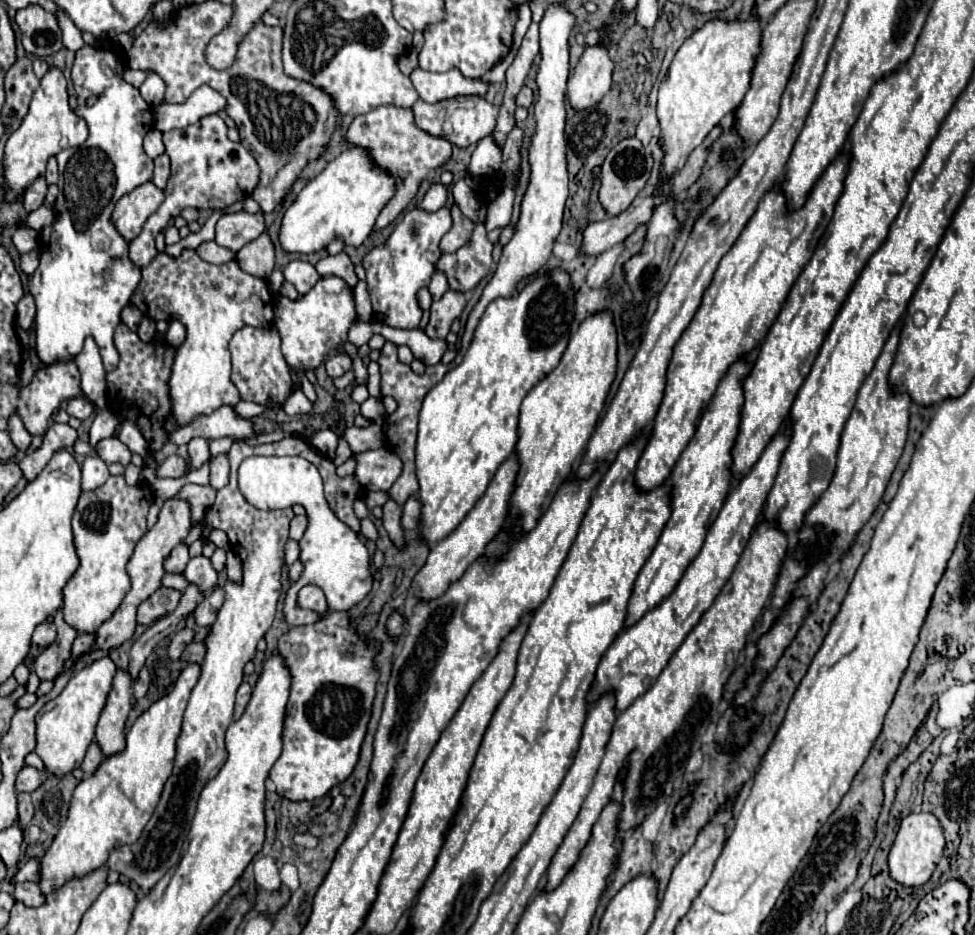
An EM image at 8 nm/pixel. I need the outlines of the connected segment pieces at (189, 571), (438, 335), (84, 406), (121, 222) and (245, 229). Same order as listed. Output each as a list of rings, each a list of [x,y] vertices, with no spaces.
[[[203,555],[193,557],[193,559],[187,563],[187,569],[183,571],[183,577],[185,577],[189,583],[197,585],[203,595],[209,595],[209,593],[213,591],[213,587],[217,585],[217,571],[213,569],[211,561],[209,561],[207,557],[203,557]]]
[[[449,289],[441,299],[433,301],[431,319],[425,327],[425,333],[431,339],[445,339],[449,329],[451,329],[451,323],[463,313],[465,305],[467,305],[465,295],[461,291]]]
[[[75,397],[75,399],[69,399],[69,403],[67,403],[67,413],[81,421],[87,419],[93,411],[95,411],[95,405],[85,397]]]
[[[151,181],[133,189],[129,195],[123,195],[115,203],[115,211],[111,217],[117,231],[127,241],[133,241],[141,233],[147,217],[157,211],[163,199],[165,199],[165,193],[159,187],[155,187]]]
[[[261,211],[225,213],[219,217],[215,227],[215,243],[231,251],[239,251],[245,243],[257,239],[261,233],[265,233],[265,217]]]

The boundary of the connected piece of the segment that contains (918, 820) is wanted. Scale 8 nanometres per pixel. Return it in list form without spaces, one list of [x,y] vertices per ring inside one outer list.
[[[911,813],[901,821],[895,843],[889,853],[889,873],[905,887],[921,887],[927,883],[945,851],[945,835],[939,819],[933,813]]]

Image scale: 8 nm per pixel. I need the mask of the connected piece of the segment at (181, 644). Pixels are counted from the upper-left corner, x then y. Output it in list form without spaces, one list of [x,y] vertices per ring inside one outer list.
[[[183,627],[181,631],[175,633],[175,637],[171,639],[171,645],[169,645],[169,657],[171,659],[179,659],[181,653],[185,651],[185,647],[195,639],[195,631],[189,629],[189,627]]]

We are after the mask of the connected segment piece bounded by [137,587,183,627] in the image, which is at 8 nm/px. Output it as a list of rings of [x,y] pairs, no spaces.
[[[159,587],[147,601],[143,601],[137,609],[137,623],[139,625],[153,625],[157,619],[161,619],[163,615],[175,611],[175,607],[181,601],[181,591],[177,589],[167,589],[167,587]]]

